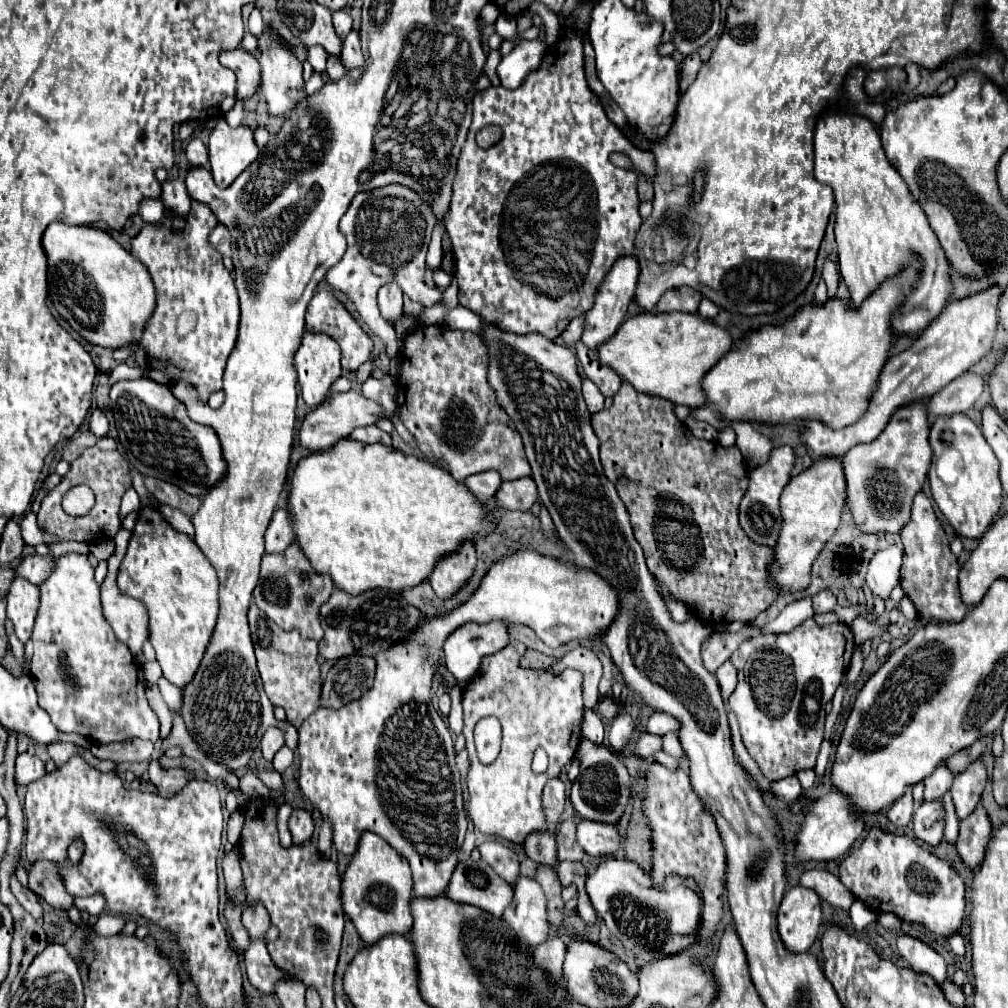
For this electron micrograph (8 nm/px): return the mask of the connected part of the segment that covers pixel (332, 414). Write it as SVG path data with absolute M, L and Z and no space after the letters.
M348 391L348 393L334 393L330 397L330 401L326 401L326 405L318 405L318 409L312 409L302 425L300 425L300 445L308 451L324 451L330 449L338 439L348 437L356 427L362 425L374 425L376 419L382 415L382 409L364 399L360 393L356 391Z

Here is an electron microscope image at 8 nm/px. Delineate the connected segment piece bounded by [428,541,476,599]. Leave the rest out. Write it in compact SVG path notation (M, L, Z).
M464 541L454 553L438 559L438 565L434 565L434 571L428 581L438 597L448 599L452 593L458 591L458 587L466 583L474 567L476 567L474 543Z

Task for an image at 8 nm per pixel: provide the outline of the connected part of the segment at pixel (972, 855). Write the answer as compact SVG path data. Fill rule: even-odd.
M978 805L970 817L960 821L960 835L956 841L956 851L970 871L974 871L982 863L988 839L990 839L990 819L986 809Z

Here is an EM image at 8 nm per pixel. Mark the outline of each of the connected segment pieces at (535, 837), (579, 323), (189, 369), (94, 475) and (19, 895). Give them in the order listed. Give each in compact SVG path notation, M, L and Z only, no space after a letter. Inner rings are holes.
M542 831L542 833L530 833L524 841L526 855L536 861L536 863L546 863L554 865L556 863L556 837L552 831Z
M584 315L574 318L568 327L561 334L566 345L572 345L574 341L579 341L584 331Z
M192 201L192 207L186 215L168 217L160 225L146 223L142 231L132 239L132 249L130 249L134 259L148 269L156 287L156 309L148 319L140 339L140 345L146 349L148 355L148 367L154 371L162 371L168 379L186 379L188 385L198 391L202 403L208 401L210 393L222 389L222 373L226 367L226 359L232 353L238 337L238 315L240 315L234 279L222 265L222 255L208 241L208 235L216 225L218 219L210 211L210 207L200 201ZM188 315L194 315L192 325L186 323Z
M100 437L90 449L84 449L84 453L74 463L70 463L70 471L62 477L62 481L50 491L50 495L46 495L46 499L42 501L42 507L38 511L38 523L48 533L48 541L52 541L54 537L86 541L86 543L96 541L96 539L112 539L120 531L120 499L122 499L124 491L132 485L128 469L130 469L130 465L118 453L116 443L110 437ZM80 483L88 485L94 491L96 505L92 507L92 511L88 515L72 517L72 515L64 513L62 499L72 487L76 487Z
M16 873L10 875L10 889L12 889L12 893L16 895L16 899L20 901L20 905L22 905L34 919L40 919L40 917L42 917L40 897L38 897L36 893L32 893L28 887L22 887L20 881L16 879Z

